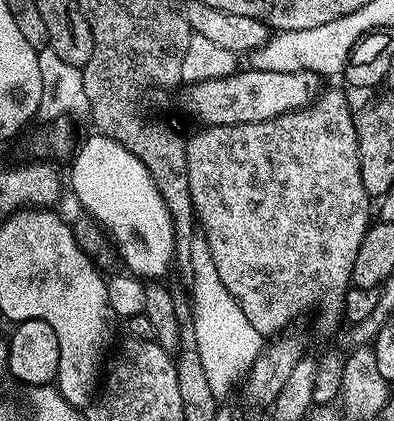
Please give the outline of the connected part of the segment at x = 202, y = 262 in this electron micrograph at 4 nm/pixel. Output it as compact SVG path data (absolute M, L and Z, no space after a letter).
M202 235L192 238L189 259L190 276L192 275L189 301L194 308L194 325L201 364L212 395L223 399L238 381L240 384L251 372L253 363L263 351L265 338L257 331L257 327L253 327L253 323L249 323L249 319L245 319L245 311L241 311L233 295L225 291L225 283L221 283L221 275L217 275L217 266L213 264L213 251L209 251L209 243Z

